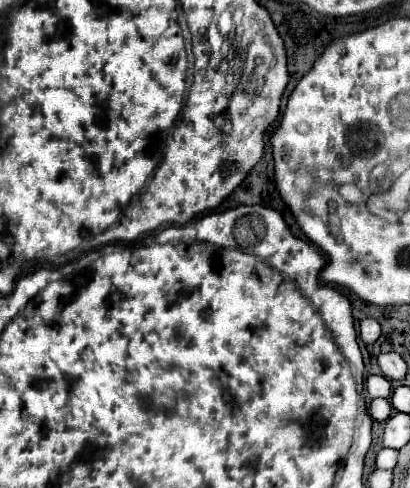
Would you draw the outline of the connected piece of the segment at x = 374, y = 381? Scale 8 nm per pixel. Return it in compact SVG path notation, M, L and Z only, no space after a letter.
M370 375L366 379L366 389L368 389L368 393L370 393L372 399L376 399L376 397L390 399L390 393L392 393L390 381L386 377L382 377L382 375Z

